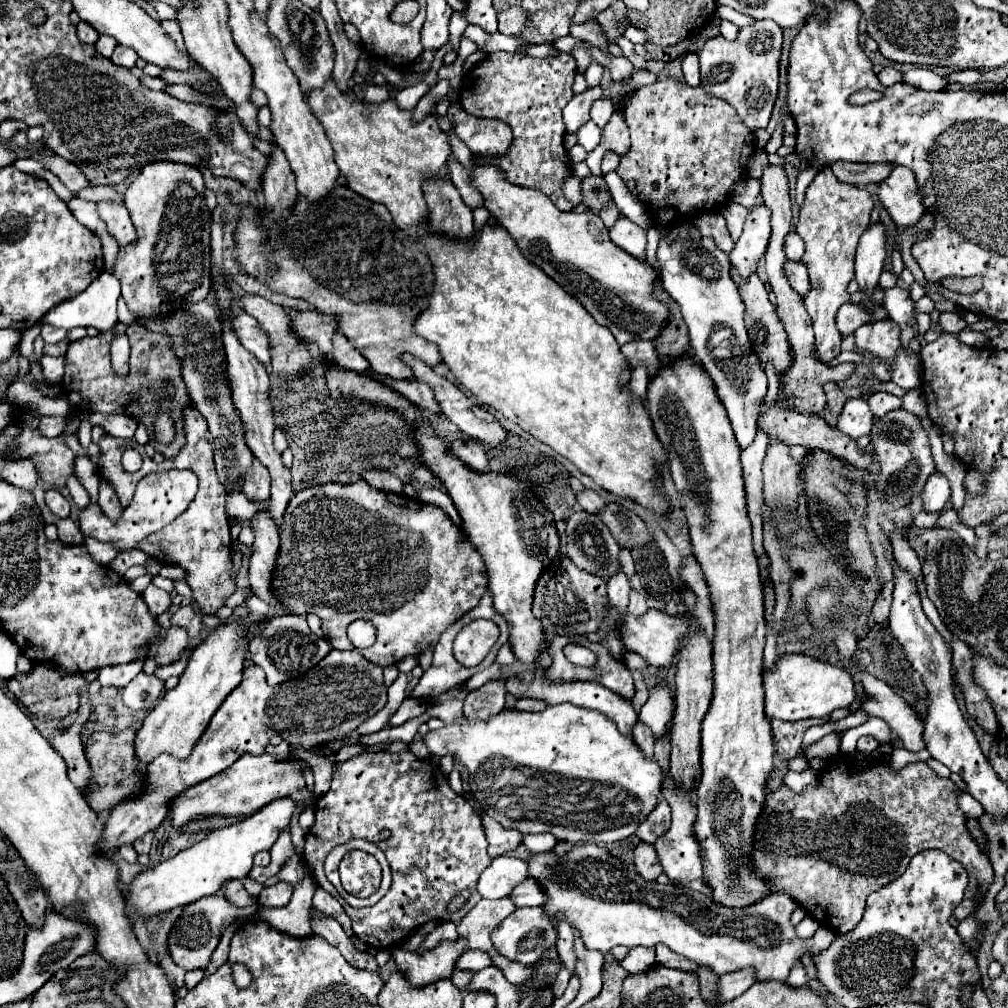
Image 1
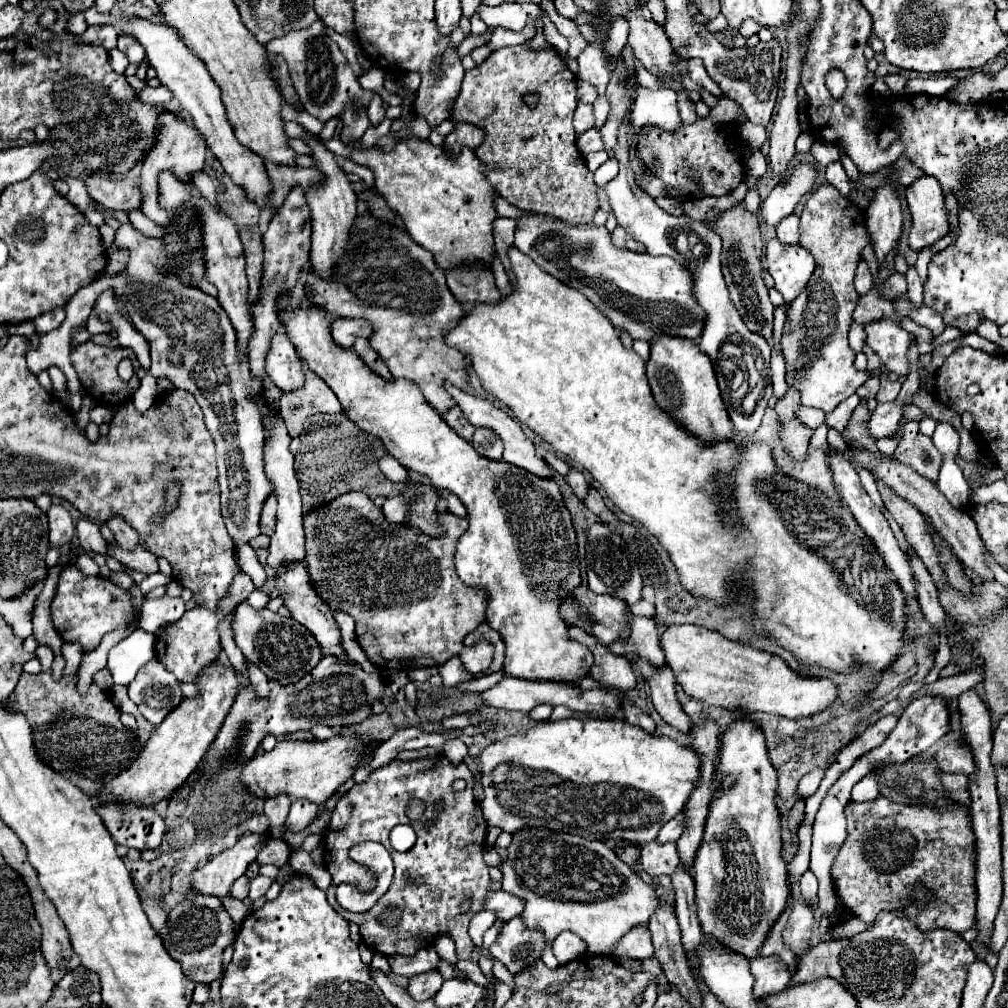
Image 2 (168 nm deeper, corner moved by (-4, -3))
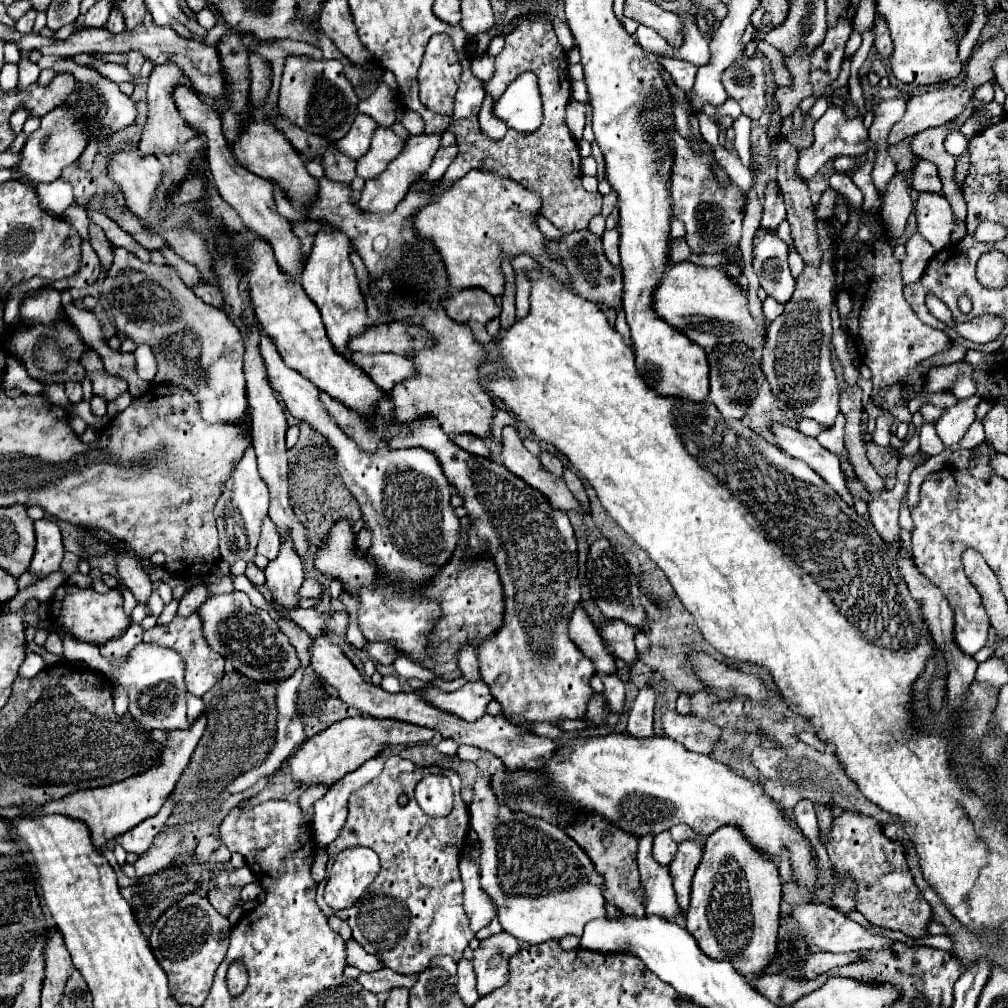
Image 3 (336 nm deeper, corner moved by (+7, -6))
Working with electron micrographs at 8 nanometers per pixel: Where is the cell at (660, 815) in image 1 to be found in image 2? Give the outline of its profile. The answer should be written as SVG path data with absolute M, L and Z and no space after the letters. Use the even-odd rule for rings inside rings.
M679 814L679 816L671 818L671 820L659 830L655 842L659 842L659 844L665 844L665 842L677 842L681 832L683 832L683 816Z

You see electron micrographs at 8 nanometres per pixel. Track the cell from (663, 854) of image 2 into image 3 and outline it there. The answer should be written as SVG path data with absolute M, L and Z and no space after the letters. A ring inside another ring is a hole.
M668 831L664 833L658 833L656 839L654 839L654 849L652 849L652 855L658 863L662 865L670 865L670 861L674 859L676 855L676 849L678 849L678 843L672 839L672 835Z

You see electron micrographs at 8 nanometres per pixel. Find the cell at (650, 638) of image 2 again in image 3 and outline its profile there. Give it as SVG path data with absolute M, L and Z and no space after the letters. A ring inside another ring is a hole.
M640 689L638 699L630 711L628 719L628 733L632 737L652 737L654 735L654 691Z

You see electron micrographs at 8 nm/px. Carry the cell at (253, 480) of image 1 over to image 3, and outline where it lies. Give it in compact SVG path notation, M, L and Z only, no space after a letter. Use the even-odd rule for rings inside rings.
M264 521L262 527L262 535L260 535L260 543L258 543L258 555L264 555L266 559L276 559L280 551L280 537L276 531L276 525L272 525L272 521Z

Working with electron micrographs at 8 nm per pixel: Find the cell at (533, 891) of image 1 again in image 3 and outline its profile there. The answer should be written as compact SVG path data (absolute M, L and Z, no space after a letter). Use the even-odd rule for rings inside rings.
M468 853L460 857L460 873L462 873L462 883L464 883L464 909L470 919L470 929L476 933L482 927L490 925L490 921L496 915L496 905L494 901L480 889L478 879L478 867L476 863L470 861Z

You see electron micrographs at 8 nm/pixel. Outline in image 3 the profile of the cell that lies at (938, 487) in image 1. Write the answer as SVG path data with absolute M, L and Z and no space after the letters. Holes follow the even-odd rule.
M974 393L972 397L960 399L956 405L944 409L942 417L936 421L936 431L946 448L960 443L968 427L976 421L976 407L980 405L980 401L982 397Z

